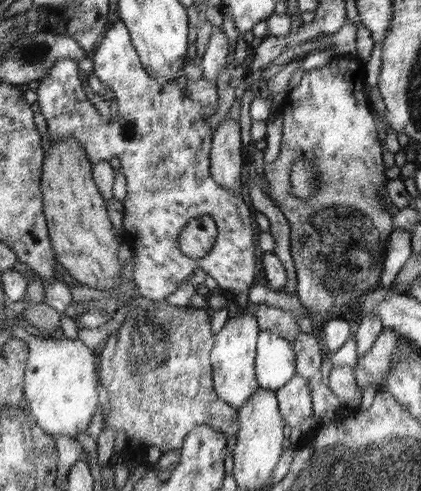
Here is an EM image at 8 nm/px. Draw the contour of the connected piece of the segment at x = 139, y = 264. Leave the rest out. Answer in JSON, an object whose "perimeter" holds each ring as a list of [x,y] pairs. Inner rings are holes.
{"perimeter":[[[119,19],[110,26],[96,54],[92,56],[93,73],[104,85],[113,90],[114,98],[118,102],[118,112],[111,113],[108,120],[100,116],[100,112],[92,102],[86,100],[76,61],[70,58],[58,60],[50,67],[48,76],[40,80],[35,103],[39,104],[42,118],[46,119],[50,145],[74,137],[86,149],[88,161],[92,162],[92,166],[98,161],[120,159],[128,186],[128,194],[123,202],[122,226],[133,253],[131,264],[134,268],[134,288],[130,288],[123,294],[124,296],[134,296],[134,298],[143,296],[144,299],[151,301],[164,301],[169,294],[176,292],[178,284],[186,282],[192,276],[196,268],[204,268],[206,274],[212,276],[220,288],[233,294],[234,302],[240,308],[249,308],[248,292],[254,287],[256,274],[260,272],[260,256],[263,256],[258,242],[261,228],[256,222],[252,222],[252,210],[248,202],[242,200],[242,196],[237,192],[228,192],[226,187],[220,185],[210,175],[209,154],[211,145],[214,144],[212,134],[215,134],[216,128],[210,128],[208,122],[202,118],[201,104],[186,98],[178,86],[178,81],[158,81],[146,73],[130,37],[127,26]],[[202,214],[214,219],[217,224],[217,237],[206,256],[193,259],[180,251],[178,236],[190,220]]]}

